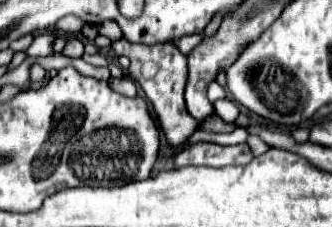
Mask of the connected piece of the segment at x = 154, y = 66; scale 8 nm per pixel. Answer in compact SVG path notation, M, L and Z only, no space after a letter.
M124 36L120 40L112 42L112 50L118 56L128 56L130 58L130 68L128 74L134 78L146 98L152 102L154 112L158 116L158 122L162 126L162 132L166 134L170 144L182 144L198 126L198 122L186 112L184 104L184 86L186 86L186 68L188 68L188 58L176 48L174 42L162 42L162 44L134 44L128 42Z

